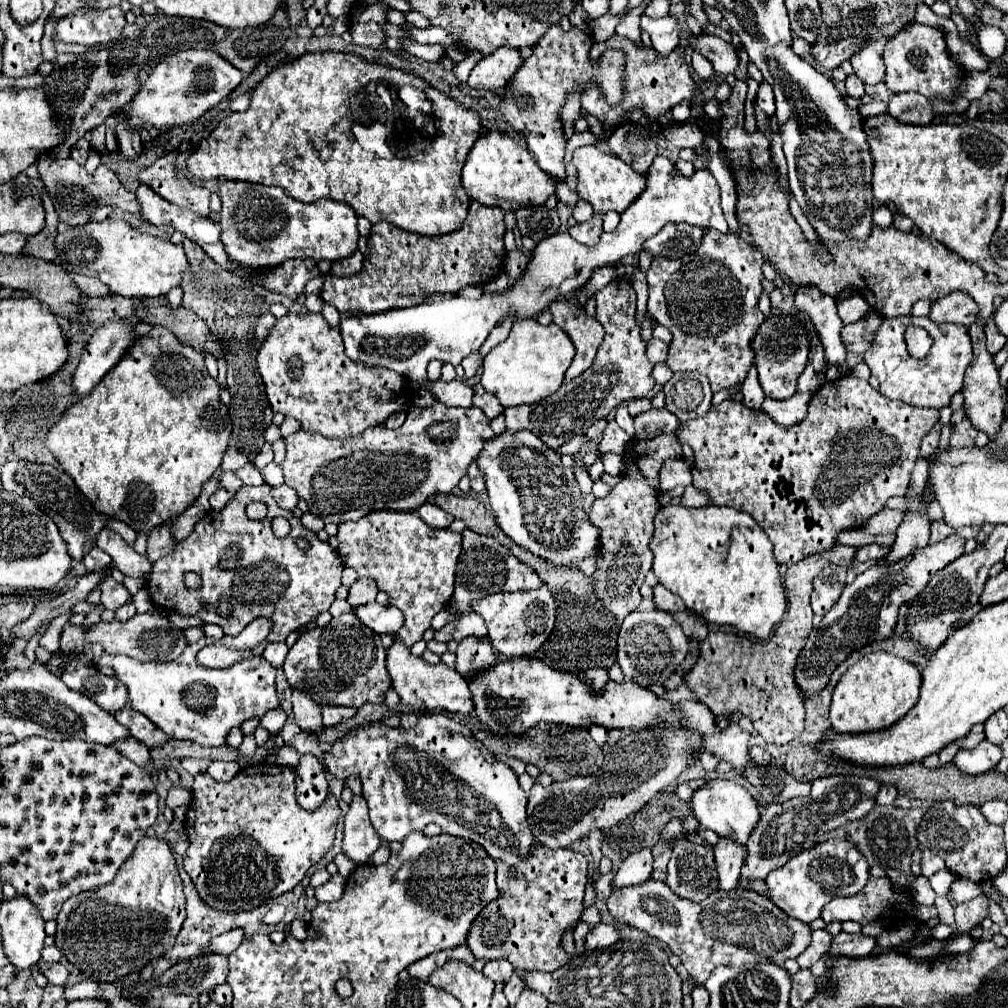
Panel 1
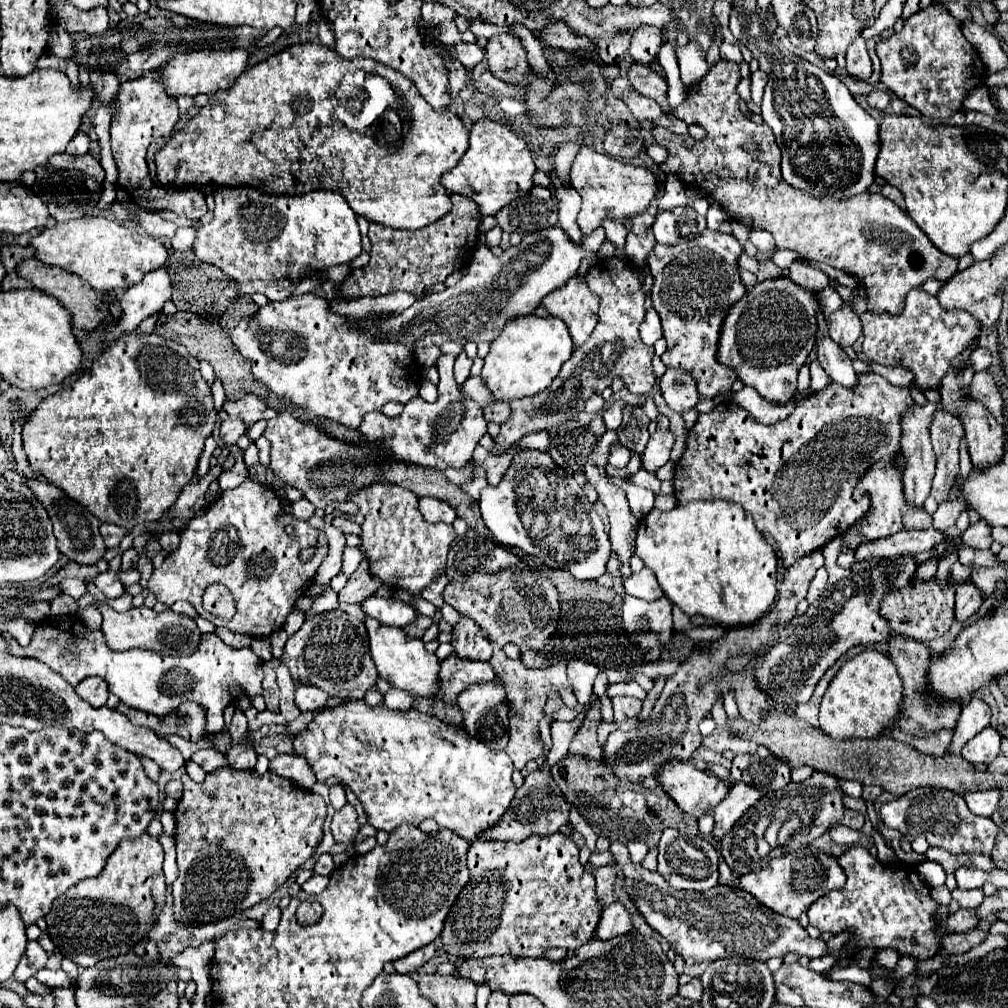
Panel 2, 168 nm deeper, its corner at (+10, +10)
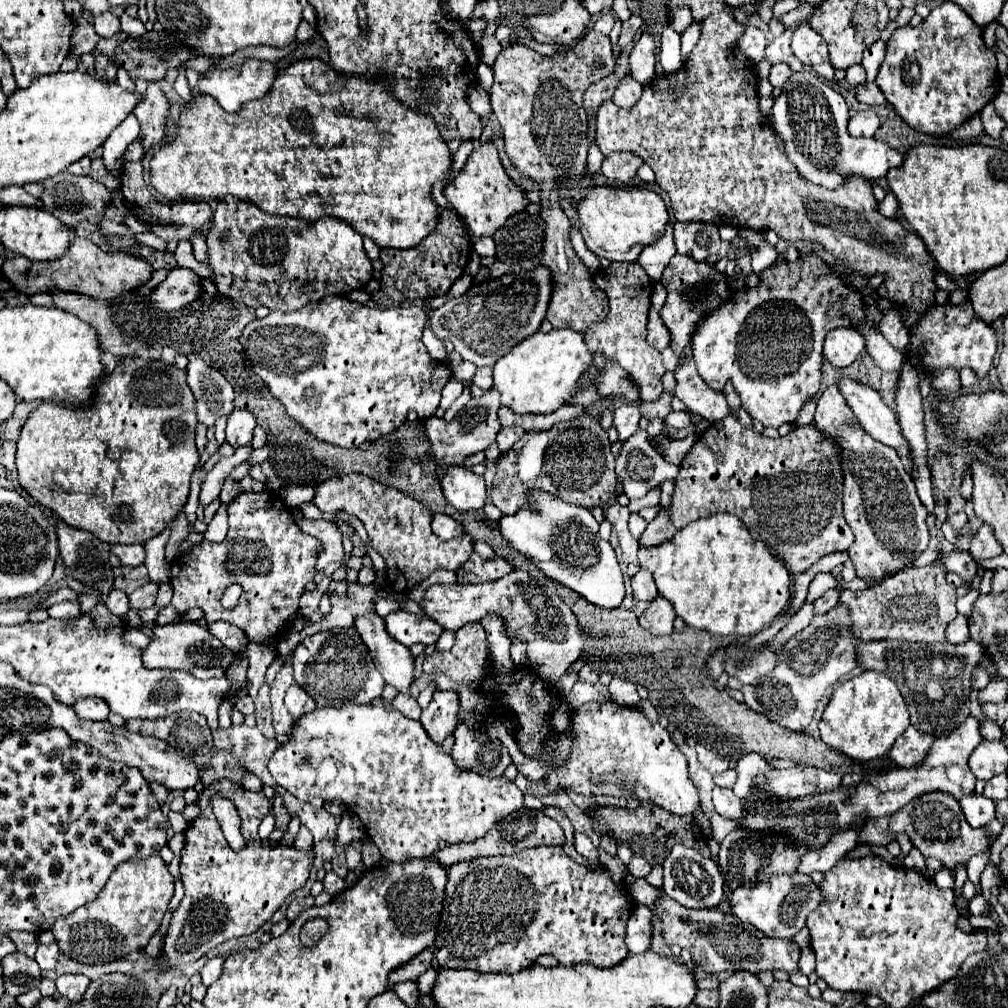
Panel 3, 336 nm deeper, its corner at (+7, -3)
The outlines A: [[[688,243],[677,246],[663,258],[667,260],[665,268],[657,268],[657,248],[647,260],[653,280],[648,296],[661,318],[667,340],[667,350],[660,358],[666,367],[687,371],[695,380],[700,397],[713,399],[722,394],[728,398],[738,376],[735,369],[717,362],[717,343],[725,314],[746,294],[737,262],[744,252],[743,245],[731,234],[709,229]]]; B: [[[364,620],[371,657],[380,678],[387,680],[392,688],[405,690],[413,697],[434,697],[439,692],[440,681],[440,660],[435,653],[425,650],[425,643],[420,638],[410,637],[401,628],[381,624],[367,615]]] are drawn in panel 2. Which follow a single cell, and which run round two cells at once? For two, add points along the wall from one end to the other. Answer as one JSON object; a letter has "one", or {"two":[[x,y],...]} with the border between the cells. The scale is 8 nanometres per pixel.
{"A":"one","B":"one"}

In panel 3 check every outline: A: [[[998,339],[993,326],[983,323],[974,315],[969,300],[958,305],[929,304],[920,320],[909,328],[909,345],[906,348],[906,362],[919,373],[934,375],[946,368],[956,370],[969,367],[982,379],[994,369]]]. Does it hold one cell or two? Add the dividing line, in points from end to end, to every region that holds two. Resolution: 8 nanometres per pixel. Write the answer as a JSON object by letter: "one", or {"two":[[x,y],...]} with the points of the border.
{"A":"one"}

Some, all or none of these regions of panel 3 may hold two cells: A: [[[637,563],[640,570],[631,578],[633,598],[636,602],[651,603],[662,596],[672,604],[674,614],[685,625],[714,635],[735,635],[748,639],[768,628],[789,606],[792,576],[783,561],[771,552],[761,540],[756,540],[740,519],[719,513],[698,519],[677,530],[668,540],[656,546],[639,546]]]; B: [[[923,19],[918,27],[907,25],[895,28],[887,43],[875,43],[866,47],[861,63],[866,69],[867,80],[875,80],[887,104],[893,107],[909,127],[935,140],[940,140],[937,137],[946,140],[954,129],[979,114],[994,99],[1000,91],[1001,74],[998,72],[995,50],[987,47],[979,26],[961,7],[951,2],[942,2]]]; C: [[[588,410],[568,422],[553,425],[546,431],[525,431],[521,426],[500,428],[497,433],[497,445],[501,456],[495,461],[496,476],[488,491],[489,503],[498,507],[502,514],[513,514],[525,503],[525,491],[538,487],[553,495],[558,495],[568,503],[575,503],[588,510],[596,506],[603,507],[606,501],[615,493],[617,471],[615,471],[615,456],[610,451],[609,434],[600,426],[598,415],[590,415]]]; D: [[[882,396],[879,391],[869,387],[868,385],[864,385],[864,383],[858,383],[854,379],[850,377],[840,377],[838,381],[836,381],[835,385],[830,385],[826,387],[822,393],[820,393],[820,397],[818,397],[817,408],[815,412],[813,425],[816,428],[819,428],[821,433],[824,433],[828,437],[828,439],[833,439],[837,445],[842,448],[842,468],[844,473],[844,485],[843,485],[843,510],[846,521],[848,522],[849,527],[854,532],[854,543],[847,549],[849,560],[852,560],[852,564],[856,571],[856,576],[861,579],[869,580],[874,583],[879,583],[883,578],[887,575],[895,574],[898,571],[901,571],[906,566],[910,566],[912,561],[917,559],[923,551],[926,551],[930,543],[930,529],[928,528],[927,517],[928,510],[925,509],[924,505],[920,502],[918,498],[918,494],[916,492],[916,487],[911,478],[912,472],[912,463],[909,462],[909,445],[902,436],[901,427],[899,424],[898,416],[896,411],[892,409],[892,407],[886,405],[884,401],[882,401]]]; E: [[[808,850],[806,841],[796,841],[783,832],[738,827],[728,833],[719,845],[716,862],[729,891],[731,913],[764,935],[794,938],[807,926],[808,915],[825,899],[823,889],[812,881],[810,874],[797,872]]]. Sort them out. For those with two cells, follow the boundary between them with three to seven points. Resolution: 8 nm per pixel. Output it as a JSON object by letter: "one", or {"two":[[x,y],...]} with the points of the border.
{"A":{"two":[[640,568],[644,568],[652,576],[659,595]]},"B":{"two":[[886,43],[885,53],[879,64],[875,79]]},"C":{"two":[[527,432],[514,446],[502,452]]},"D":{"two":[[835,384],[857,422],[876,440],[891,446],[897,452],[903,466],[910,472]]},"E":{"two":[[796,872],[776,873],[748,887],[737,886],[729,891]]}}

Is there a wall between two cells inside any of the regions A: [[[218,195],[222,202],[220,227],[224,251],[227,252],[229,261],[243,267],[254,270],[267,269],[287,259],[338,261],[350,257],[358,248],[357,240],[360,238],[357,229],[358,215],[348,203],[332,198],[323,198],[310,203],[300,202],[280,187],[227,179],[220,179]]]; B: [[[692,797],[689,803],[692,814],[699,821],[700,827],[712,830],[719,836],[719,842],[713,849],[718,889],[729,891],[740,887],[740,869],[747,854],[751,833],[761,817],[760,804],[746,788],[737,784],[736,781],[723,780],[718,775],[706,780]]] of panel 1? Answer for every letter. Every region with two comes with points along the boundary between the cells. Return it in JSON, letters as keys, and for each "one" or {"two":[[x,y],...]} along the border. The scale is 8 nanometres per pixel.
{"A":"one","B":{"two":[[719,839],[733,839],[746,848]]}}

